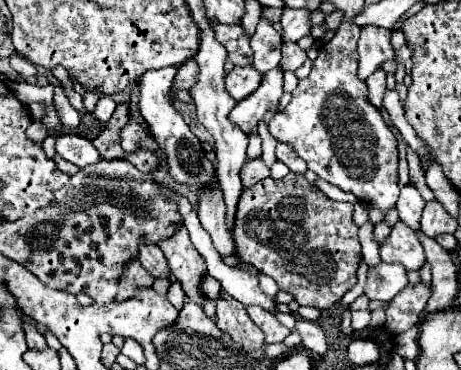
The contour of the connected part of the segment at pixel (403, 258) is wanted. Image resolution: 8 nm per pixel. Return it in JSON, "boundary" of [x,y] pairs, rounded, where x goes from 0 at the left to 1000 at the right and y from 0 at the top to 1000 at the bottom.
{"boundary":[[[861,600],[848,616],[848,632],[835,659],[826,659],[826,703],[831,708],[861,708],[874,714],[879,730],[913,730],[922,708],[918,665],[909,659],[900,622],[879,611],[879,600]]]}

